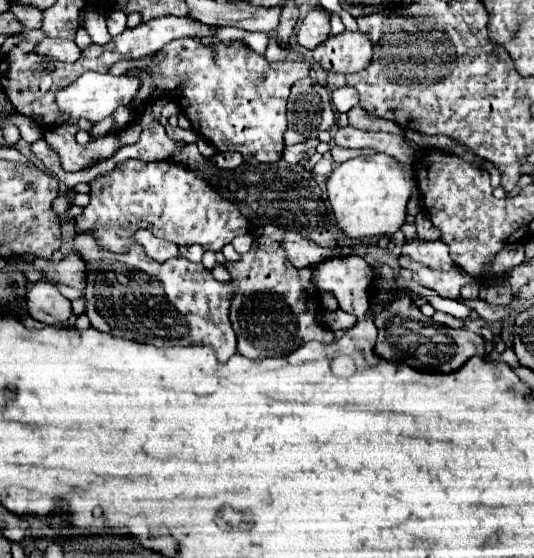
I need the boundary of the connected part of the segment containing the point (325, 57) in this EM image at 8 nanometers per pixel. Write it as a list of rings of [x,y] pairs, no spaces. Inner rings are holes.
[[[346,30],[338,36],[330,36],[312,54],[314,60],[328,72],[354,74],[364,70],[372,62],[372,52],[374,44],[366,34],[362,34],[360,30]]]

